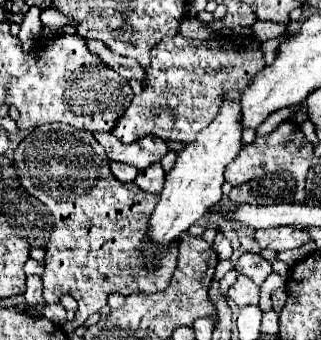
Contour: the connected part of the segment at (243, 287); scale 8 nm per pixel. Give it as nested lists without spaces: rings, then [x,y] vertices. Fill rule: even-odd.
[[[239,274],[235,284],[229,288],[227,298],[231,298],[231,302],[239,308],[243,308],[245,304],[257,304],[259,302],[259,286],[255,286],[255,282],[251,282],[247,276]]]

